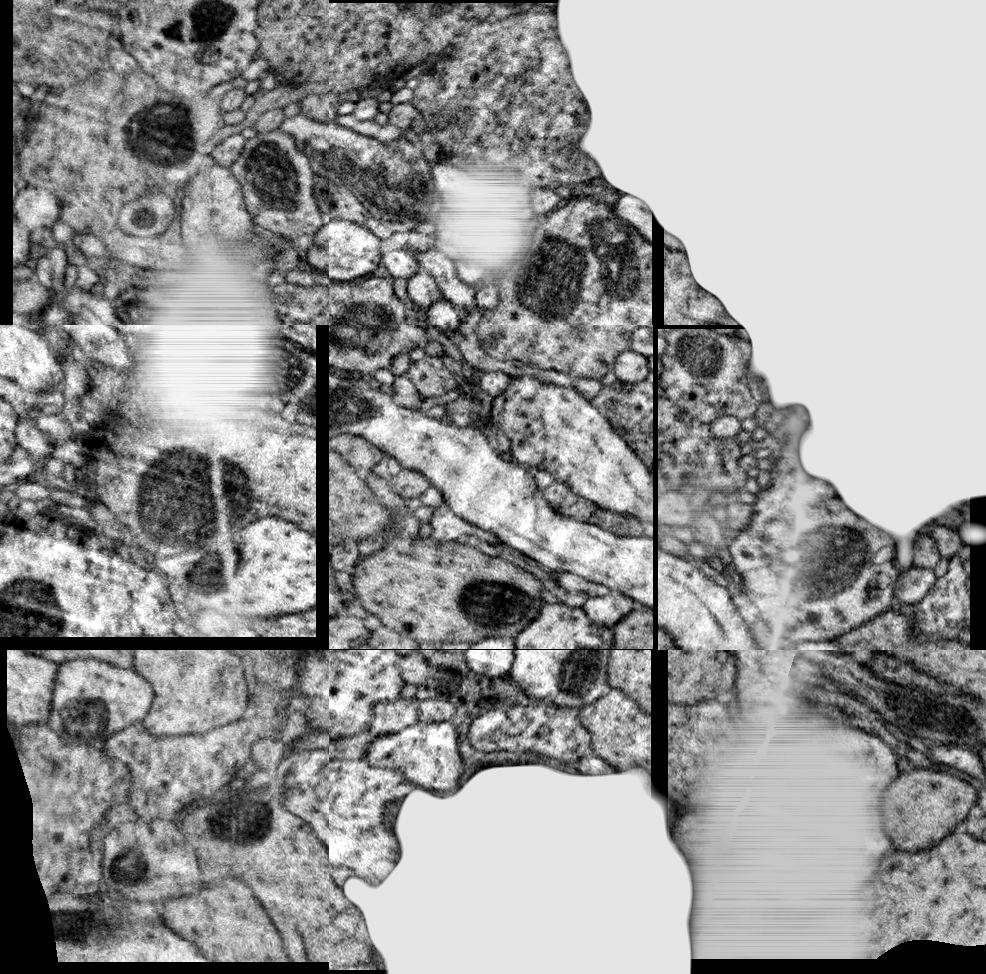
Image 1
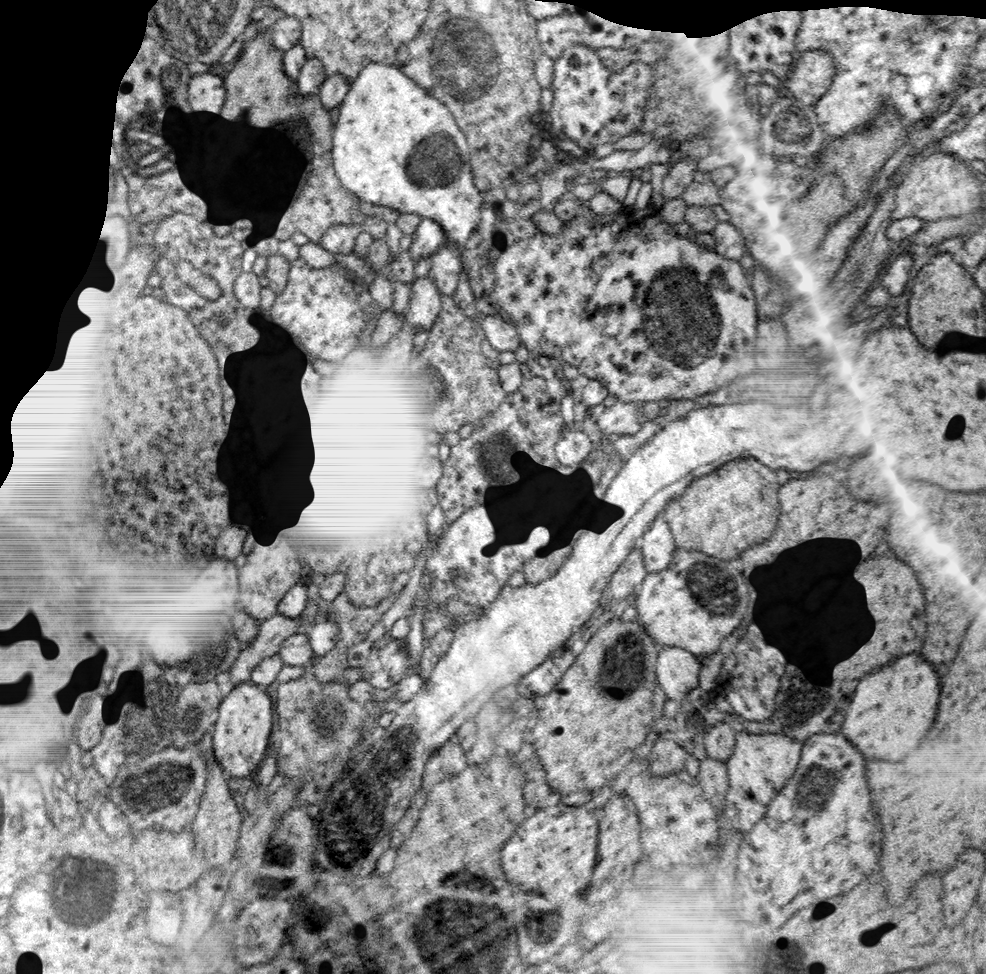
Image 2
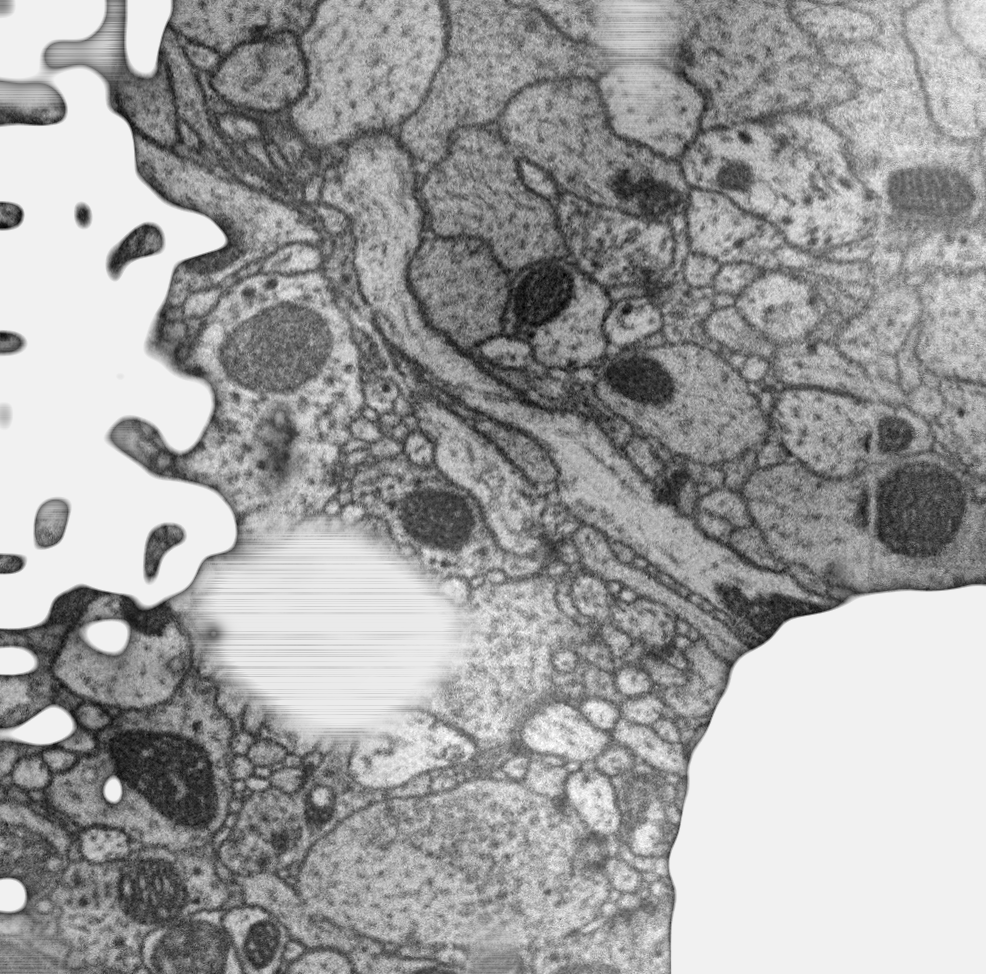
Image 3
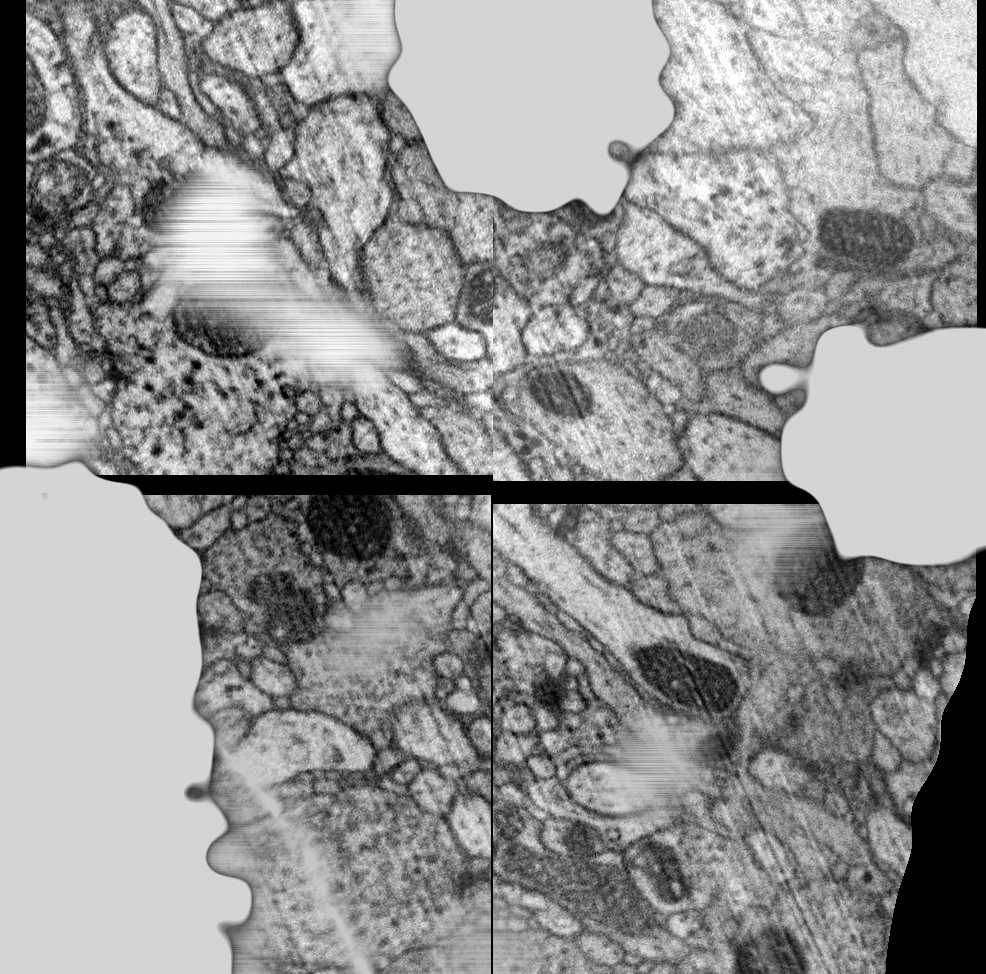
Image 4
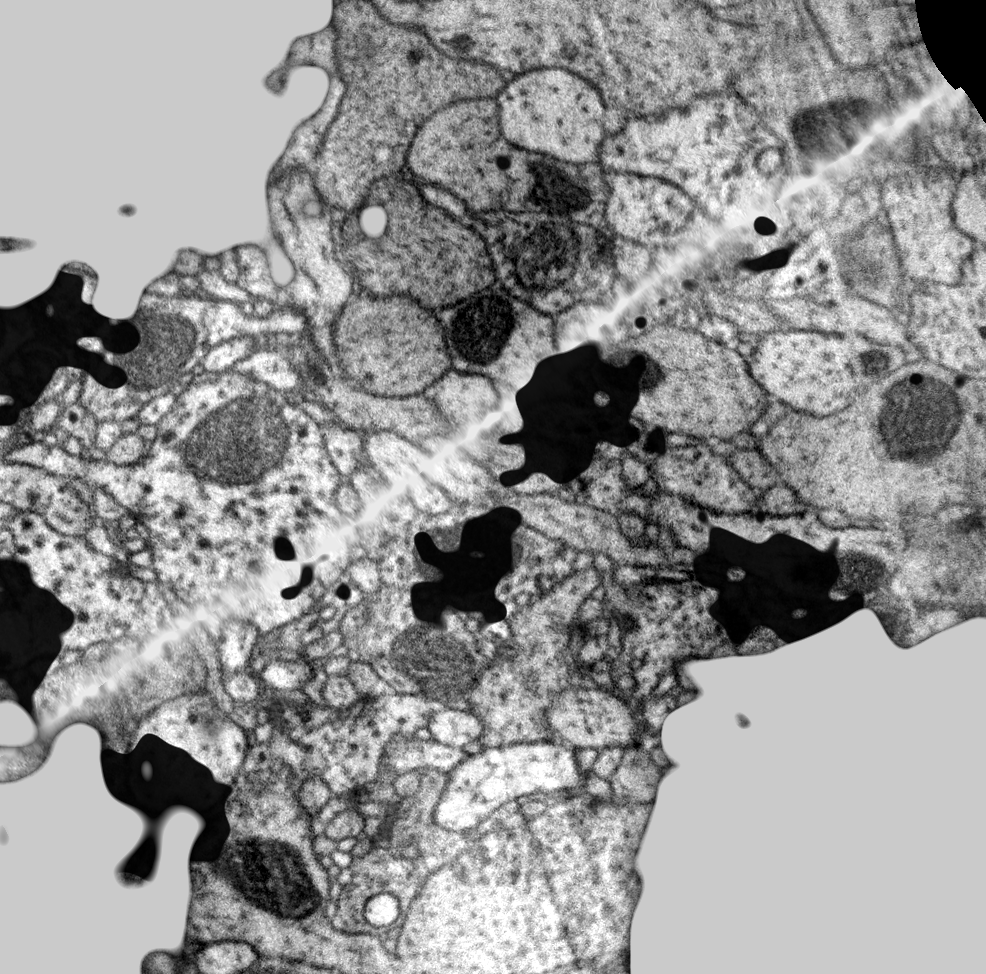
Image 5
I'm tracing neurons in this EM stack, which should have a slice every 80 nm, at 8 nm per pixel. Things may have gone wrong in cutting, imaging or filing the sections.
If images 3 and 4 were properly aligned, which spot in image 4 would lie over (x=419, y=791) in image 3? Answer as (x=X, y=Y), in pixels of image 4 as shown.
(x=297, y=791)

